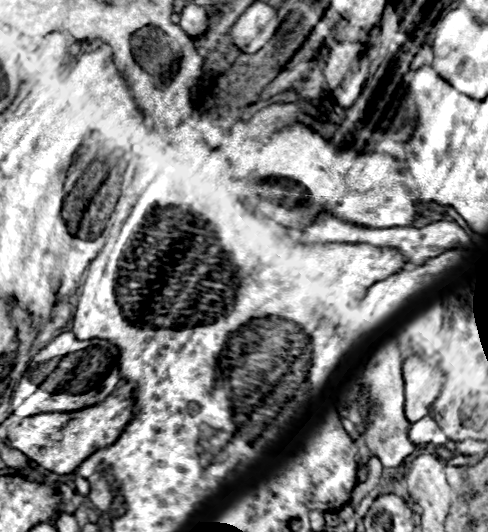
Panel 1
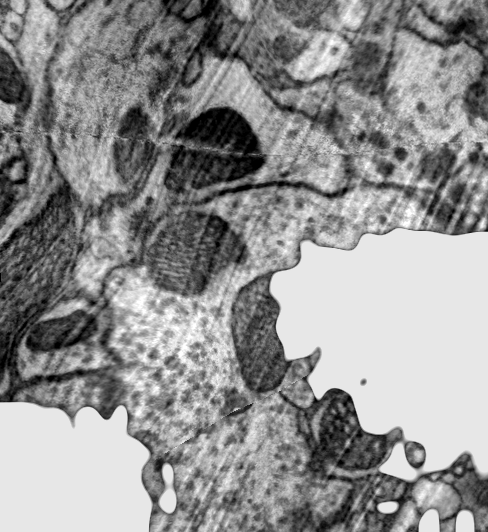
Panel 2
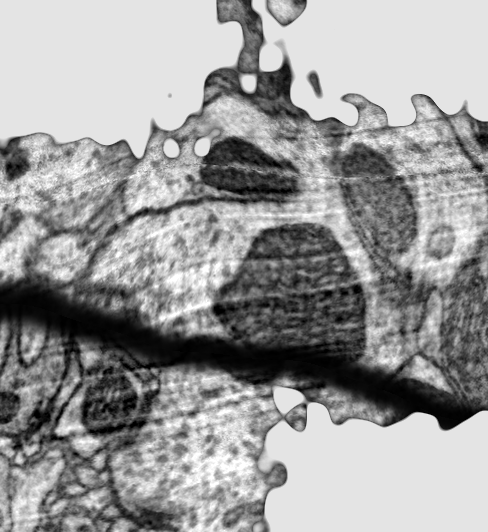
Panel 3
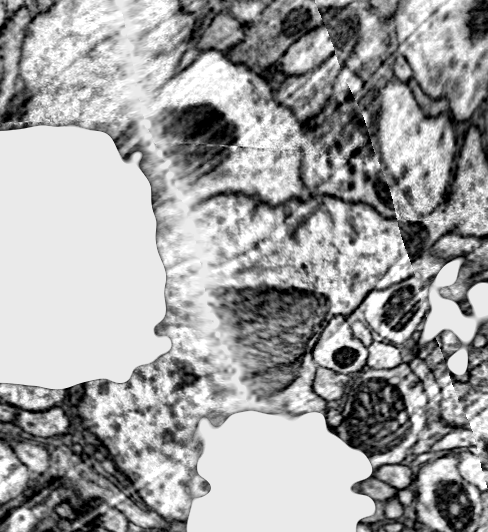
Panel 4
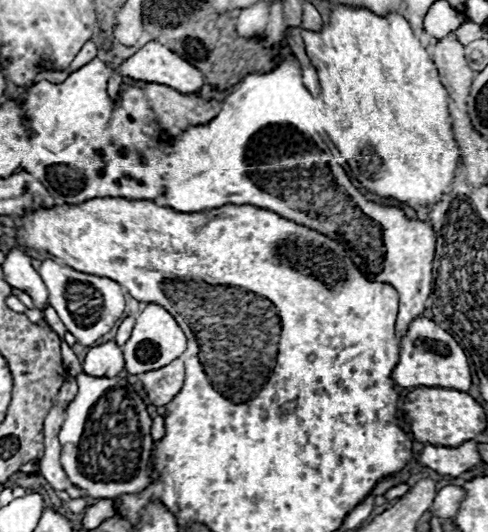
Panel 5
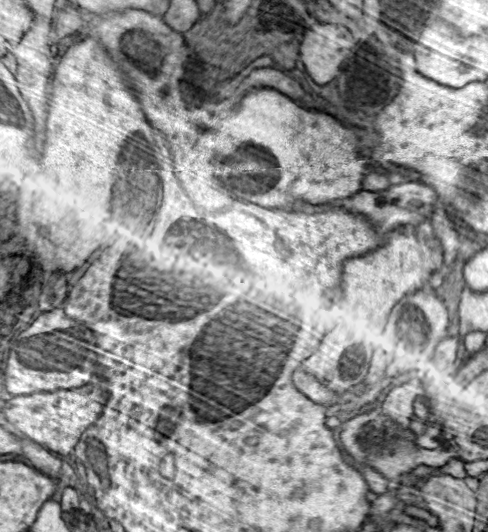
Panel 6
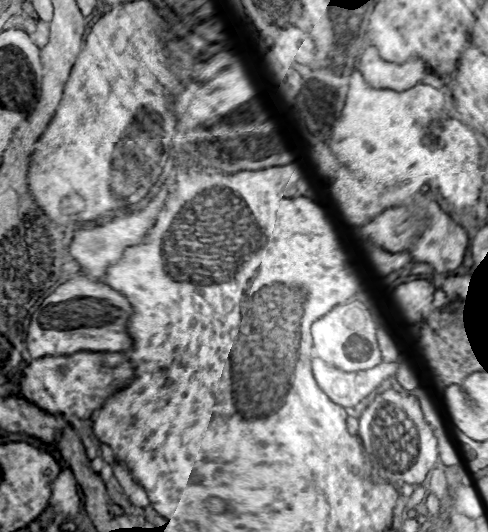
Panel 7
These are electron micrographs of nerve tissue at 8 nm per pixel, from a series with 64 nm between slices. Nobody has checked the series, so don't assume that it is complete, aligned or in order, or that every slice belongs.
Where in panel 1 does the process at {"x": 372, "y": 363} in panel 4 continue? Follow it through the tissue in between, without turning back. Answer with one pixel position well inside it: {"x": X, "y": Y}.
{"x": 385, "y": 429}

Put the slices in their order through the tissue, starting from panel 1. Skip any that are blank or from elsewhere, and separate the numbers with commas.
1, 6, 3, 7, 2, 5, 4

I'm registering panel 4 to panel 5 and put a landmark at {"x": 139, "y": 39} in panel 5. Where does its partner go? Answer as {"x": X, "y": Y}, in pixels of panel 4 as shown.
{"x": 354, "y": 54}

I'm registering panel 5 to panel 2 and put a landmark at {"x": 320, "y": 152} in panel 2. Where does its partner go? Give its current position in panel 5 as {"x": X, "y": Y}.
{"x": 178, "y": 167}

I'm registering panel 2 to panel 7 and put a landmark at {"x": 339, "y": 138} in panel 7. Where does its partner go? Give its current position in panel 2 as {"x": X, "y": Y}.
{"x": 390, "y": 94}

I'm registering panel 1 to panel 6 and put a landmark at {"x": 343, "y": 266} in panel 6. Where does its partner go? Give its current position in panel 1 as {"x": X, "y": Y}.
{"x": 374, "y": 285}

